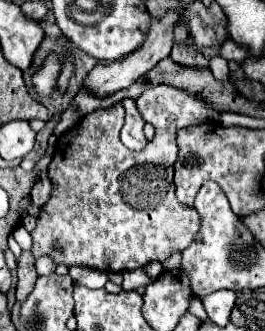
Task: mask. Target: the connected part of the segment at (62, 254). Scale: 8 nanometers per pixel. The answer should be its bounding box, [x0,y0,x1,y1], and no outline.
[33,85,219,271]

